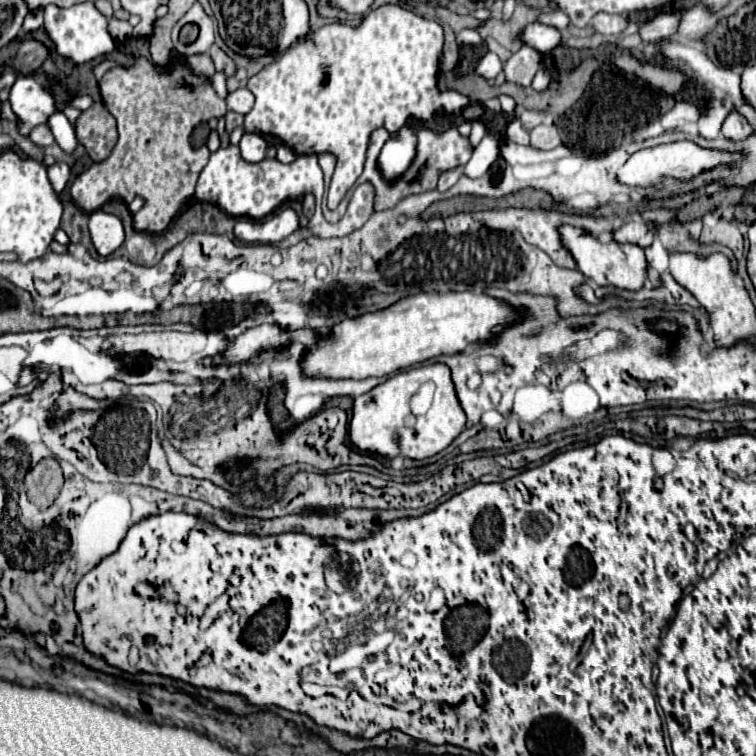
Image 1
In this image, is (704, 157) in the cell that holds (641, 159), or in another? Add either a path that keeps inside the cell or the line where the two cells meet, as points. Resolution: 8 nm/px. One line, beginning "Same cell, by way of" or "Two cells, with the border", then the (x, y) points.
Same cell, by way of (672, 164)

